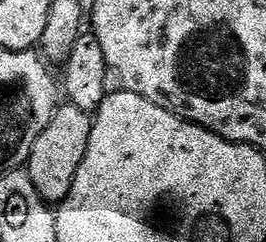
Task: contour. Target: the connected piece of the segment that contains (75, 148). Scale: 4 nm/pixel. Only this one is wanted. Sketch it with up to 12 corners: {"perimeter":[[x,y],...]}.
{"perimeter":[[59,103],[24,170],[51,206],[88,154],[91,113]]}

